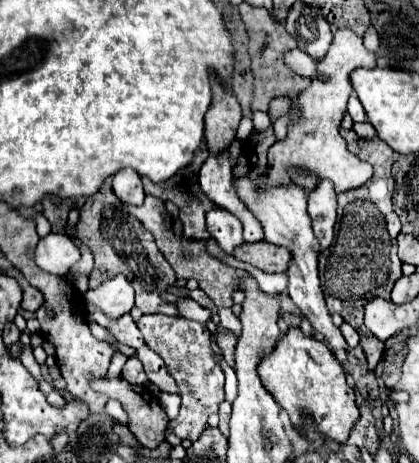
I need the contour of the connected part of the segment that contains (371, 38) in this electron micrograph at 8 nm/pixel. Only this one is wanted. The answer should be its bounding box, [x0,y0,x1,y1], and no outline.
[363,25,380,52]

